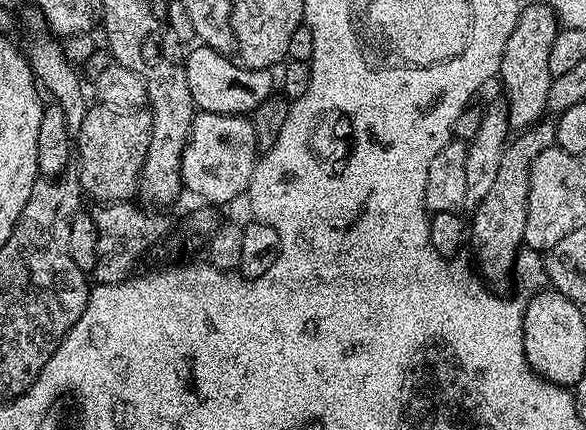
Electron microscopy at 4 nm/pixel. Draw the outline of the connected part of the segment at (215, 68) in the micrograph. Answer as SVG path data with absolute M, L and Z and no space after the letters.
M202 44L196 47L184 60L183 67L191 89L191 98L200 111L244 116L253 113L274 93L275 76L270 69L249 69L235 60L229 60L230 57L213 48Z

